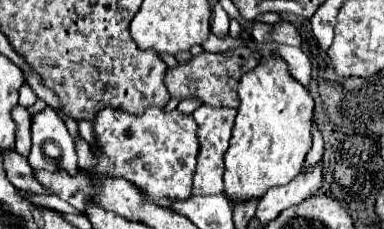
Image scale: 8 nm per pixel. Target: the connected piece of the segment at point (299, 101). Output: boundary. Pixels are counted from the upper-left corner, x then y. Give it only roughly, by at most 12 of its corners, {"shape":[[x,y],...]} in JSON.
{"shape":[[279,54],[241,76],[233,202],[289,184],[315,106]]}

